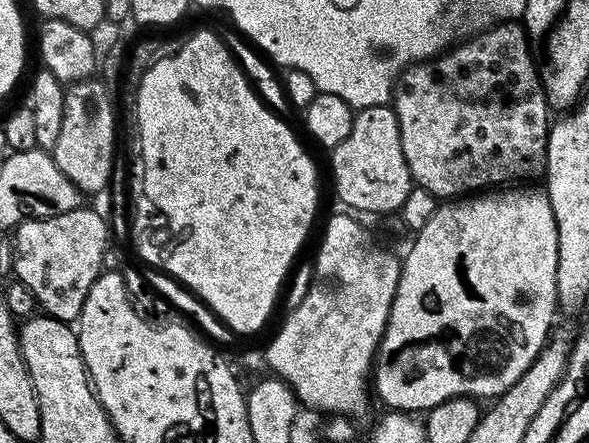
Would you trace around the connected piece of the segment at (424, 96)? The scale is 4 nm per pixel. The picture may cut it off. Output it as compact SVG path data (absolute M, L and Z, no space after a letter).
M509 21L491 27L489 31L481 31L479 35L471 36L453 46L442 55L437 55L431 61L421 61L409 66L401 74L398 86L394 91L394 110L398 117L398 129L402 137L402 153L406 157L406 165L412 174L413 184L426 193L436 196L440 201L452 201L457 197L467 197L497 185L520 185L525 181L536 181L545 174L548 165L548 133L550 130L550 108L544 90L540 84L540 75L536 71L536 60L532 58L532 47L528 44L528 34L524 32L519 22Z

